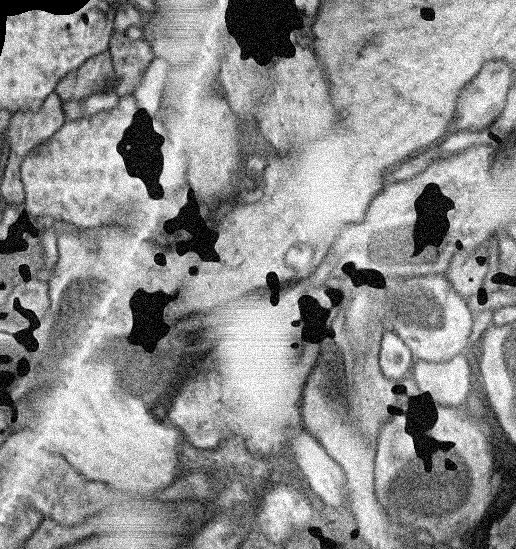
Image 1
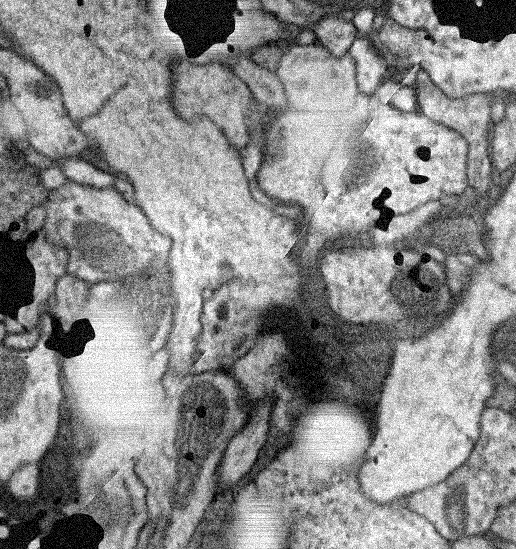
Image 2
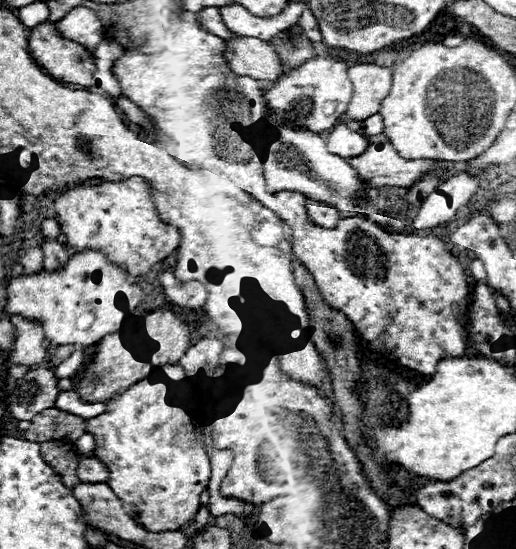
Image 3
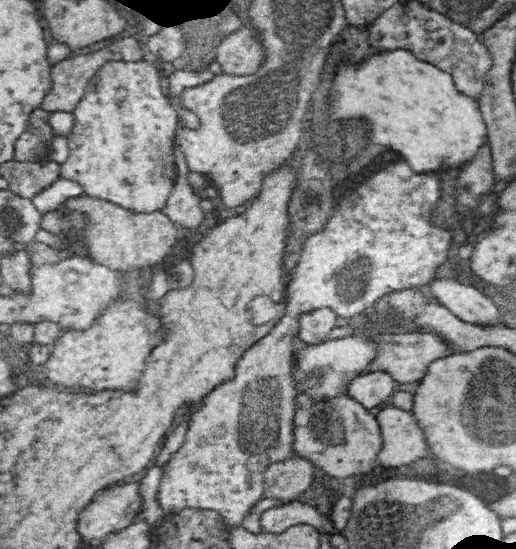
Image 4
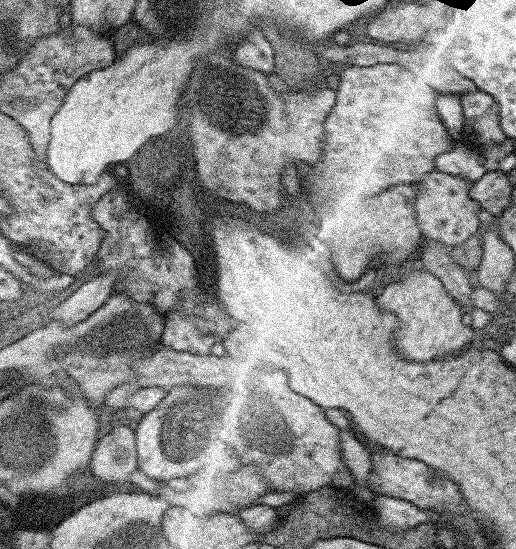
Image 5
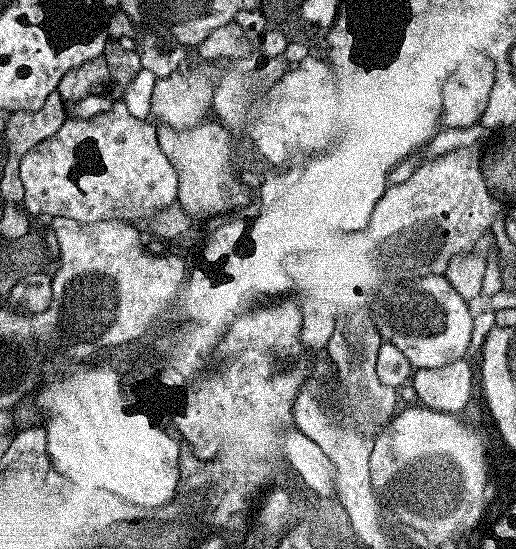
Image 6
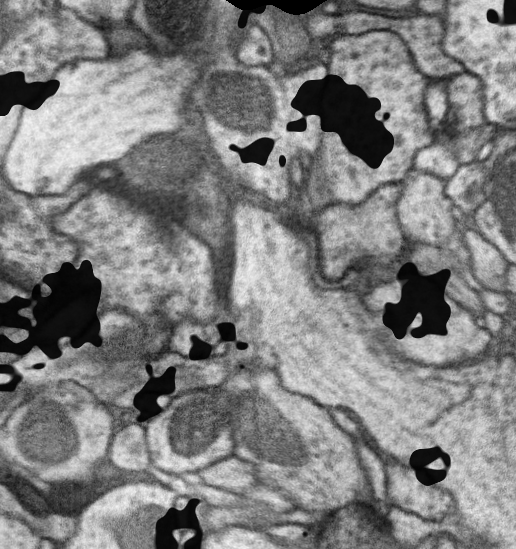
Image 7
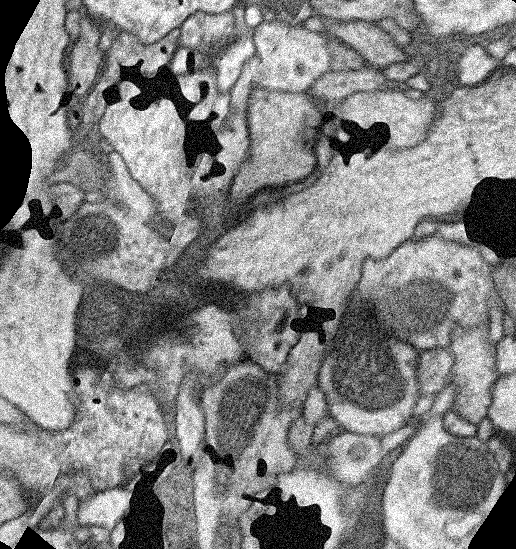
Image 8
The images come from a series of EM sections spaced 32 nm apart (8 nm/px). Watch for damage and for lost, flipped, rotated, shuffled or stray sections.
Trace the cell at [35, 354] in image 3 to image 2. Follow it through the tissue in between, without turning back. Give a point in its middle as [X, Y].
[254, 29]

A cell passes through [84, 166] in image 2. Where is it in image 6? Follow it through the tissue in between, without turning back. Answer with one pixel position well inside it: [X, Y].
[448, 140]

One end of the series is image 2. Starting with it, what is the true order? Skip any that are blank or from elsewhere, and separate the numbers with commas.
2, 8, 5, 7, 6, 1, 4, 3

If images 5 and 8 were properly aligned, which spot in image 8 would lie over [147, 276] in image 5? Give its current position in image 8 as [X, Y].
[203, 360]

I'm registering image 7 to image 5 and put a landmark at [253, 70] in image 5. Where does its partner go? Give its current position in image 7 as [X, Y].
[255, 67]

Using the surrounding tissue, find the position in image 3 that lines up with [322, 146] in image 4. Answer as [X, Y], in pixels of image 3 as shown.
[352, 395]

